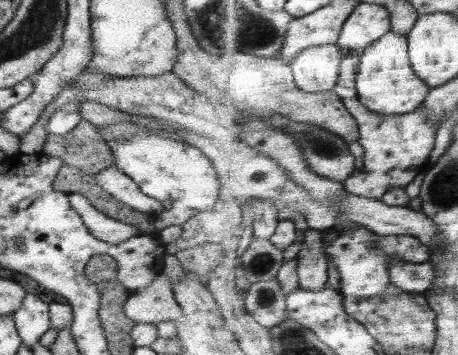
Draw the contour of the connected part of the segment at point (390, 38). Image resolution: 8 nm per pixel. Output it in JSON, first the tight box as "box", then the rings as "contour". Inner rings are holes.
{"box":[358,31,432,115],"contour":[[[391,31],[361,55],[358,91],[362,103],[372,111],[384,115],[409,114],[417,111],[430,96],[432,86],[416,72],[410,60],[410,38]]]}

